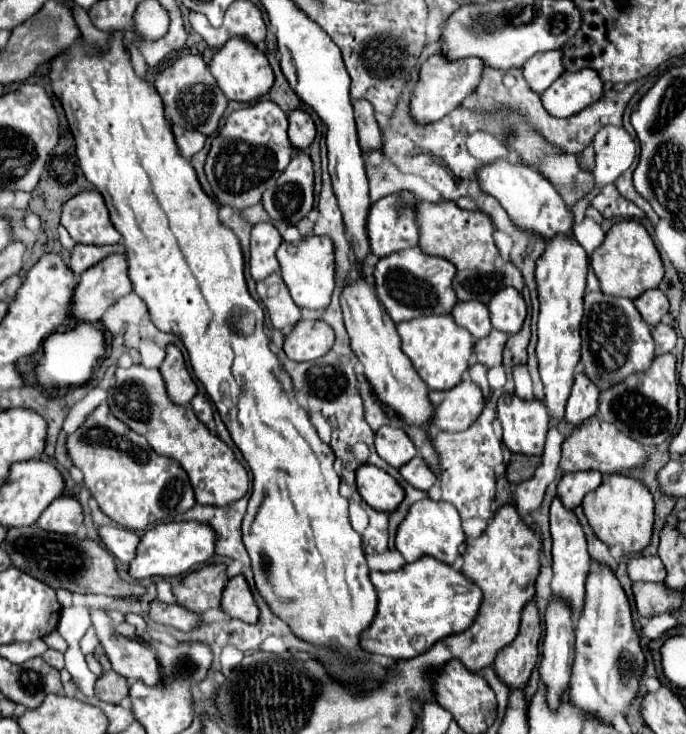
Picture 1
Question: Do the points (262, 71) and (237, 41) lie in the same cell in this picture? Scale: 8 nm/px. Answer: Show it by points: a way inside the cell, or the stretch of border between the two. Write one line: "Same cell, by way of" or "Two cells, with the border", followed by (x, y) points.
Same cell, by way of (257, 76)

